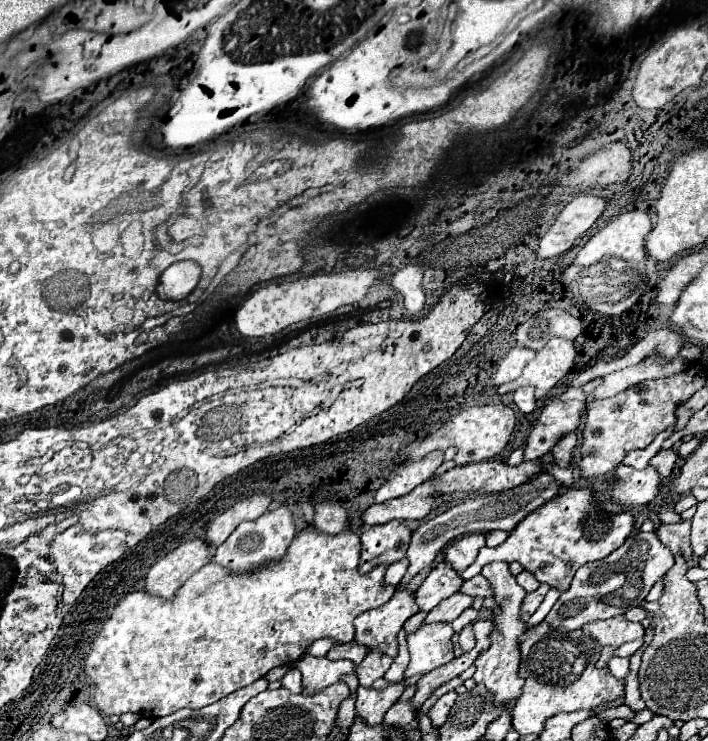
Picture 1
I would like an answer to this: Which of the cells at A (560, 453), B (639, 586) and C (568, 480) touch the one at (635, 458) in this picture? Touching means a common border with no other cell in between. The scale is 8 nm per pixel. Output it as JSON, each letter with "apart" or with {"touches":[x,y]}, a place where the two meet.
{"A":"apart","B":"apart","C":"apart"}

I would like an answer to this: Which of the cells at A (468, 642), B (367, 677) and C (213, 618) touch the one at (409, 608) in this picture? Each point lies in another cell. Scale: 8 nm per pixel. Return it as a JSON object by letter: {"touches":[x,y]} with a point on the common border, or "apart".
{"A":"apart","B":{"touches":[381,653]},"C":{"touches":[368,611]}}

